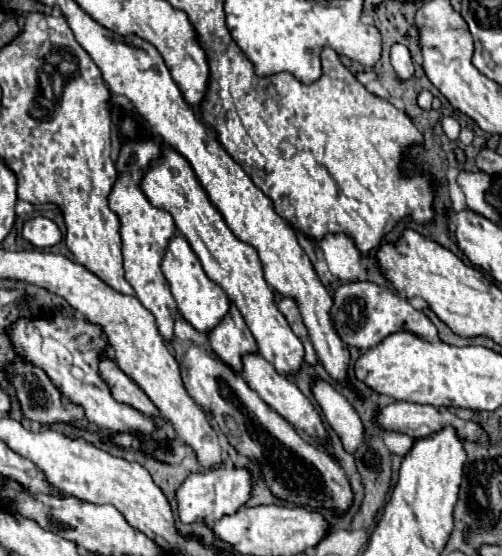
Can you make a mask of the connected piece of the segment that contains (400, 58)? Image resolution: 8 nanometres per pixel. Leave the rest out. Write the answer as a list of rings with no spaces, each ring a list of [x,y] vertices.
[[[394,45],[392,53],[390,53],[390,59],[392,59],[392,67],[396,69],[396,73],[398,73],[400,79],[412,77],[414,67],[412,67],[410,53],[408,53],[408,49],[404,45]]]

